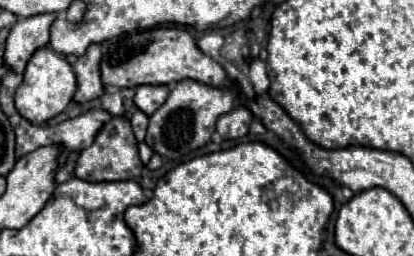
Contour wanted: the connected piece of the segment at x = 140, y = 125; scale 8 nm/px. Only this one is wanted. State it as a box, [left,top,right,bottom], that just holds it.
[130,110,148,142]

